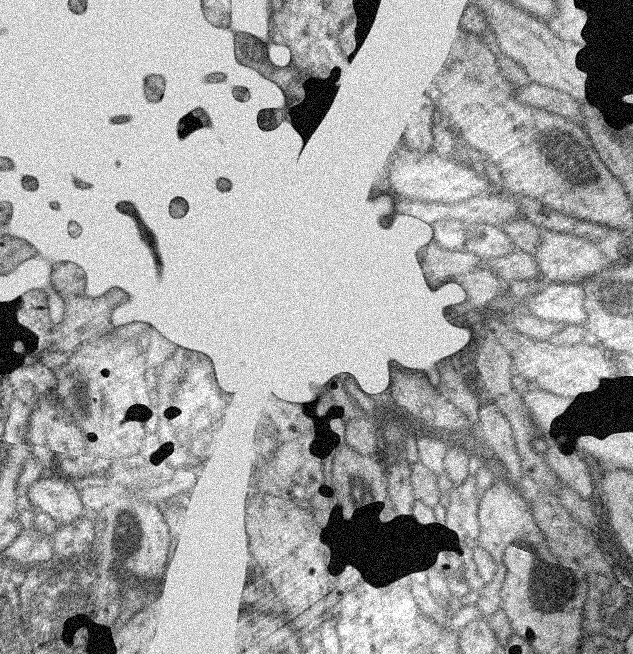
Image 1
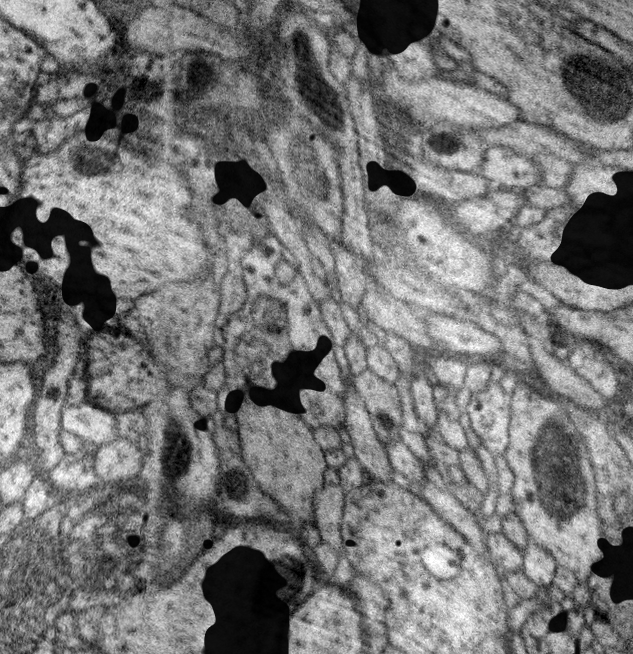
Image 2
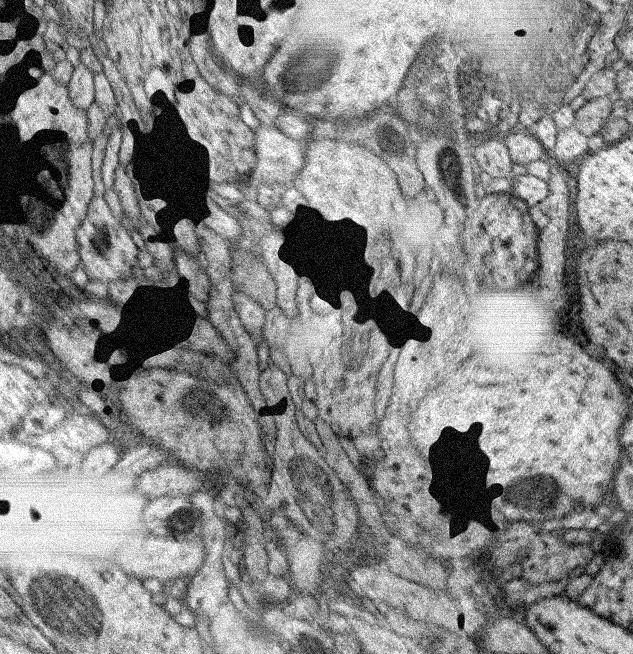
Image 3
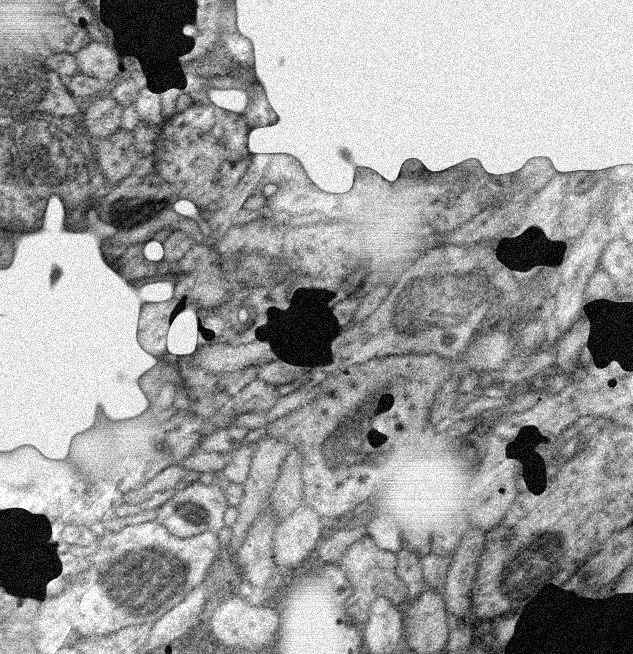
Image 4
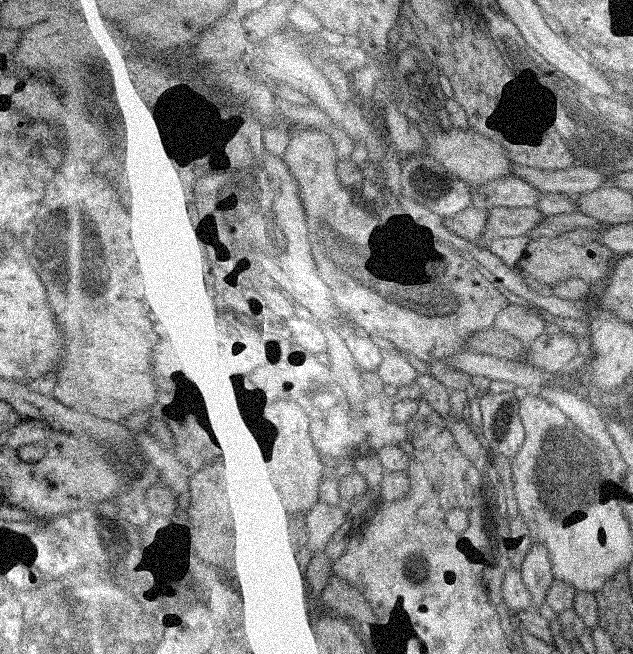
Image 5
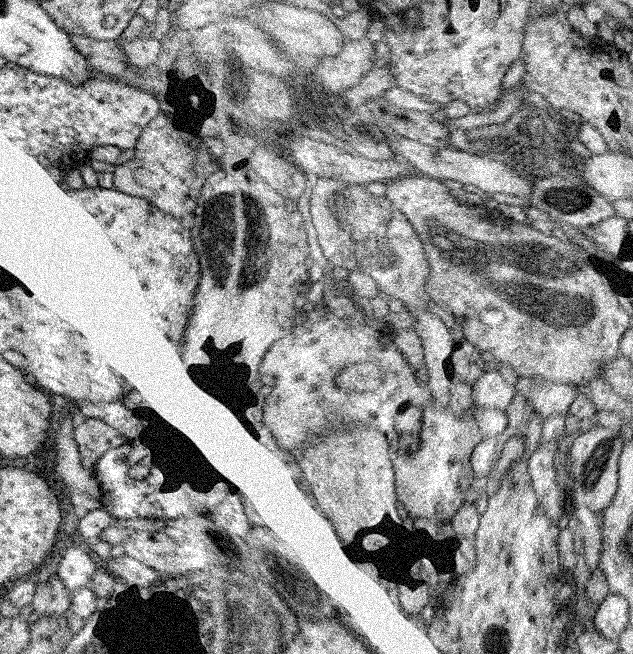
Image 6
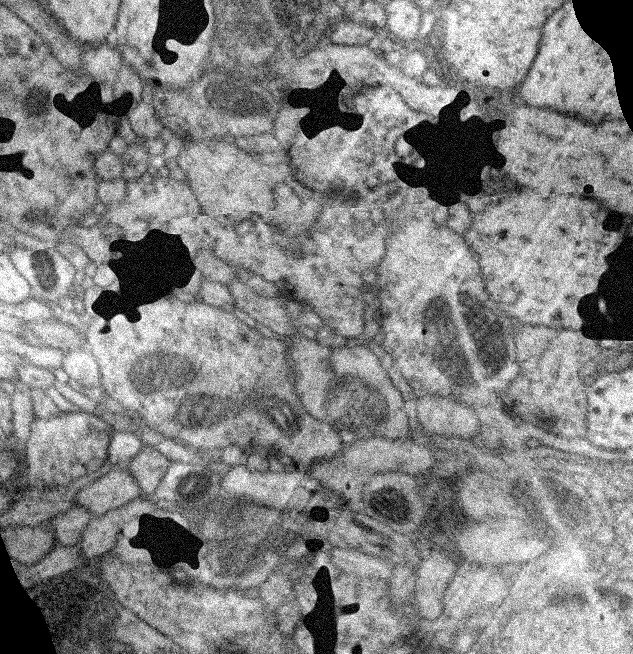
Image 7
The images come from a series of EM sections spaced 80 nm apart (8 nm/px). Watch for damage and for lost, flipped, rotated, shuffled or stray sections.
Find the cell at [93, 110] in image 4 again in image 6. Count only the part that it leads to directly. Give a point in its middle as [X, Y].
[137, 574]

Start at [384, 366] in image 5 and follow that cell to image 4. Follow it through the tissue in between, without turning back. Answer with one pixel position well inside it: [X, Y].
[258, 398]

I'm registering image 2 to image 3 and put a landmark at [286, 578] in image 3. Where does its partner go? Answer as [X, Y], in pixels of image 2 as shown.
[328, 55]

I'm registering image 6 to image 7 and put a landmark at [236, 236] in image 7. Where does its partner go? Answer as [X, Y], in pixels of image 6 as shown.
[418, 410]

